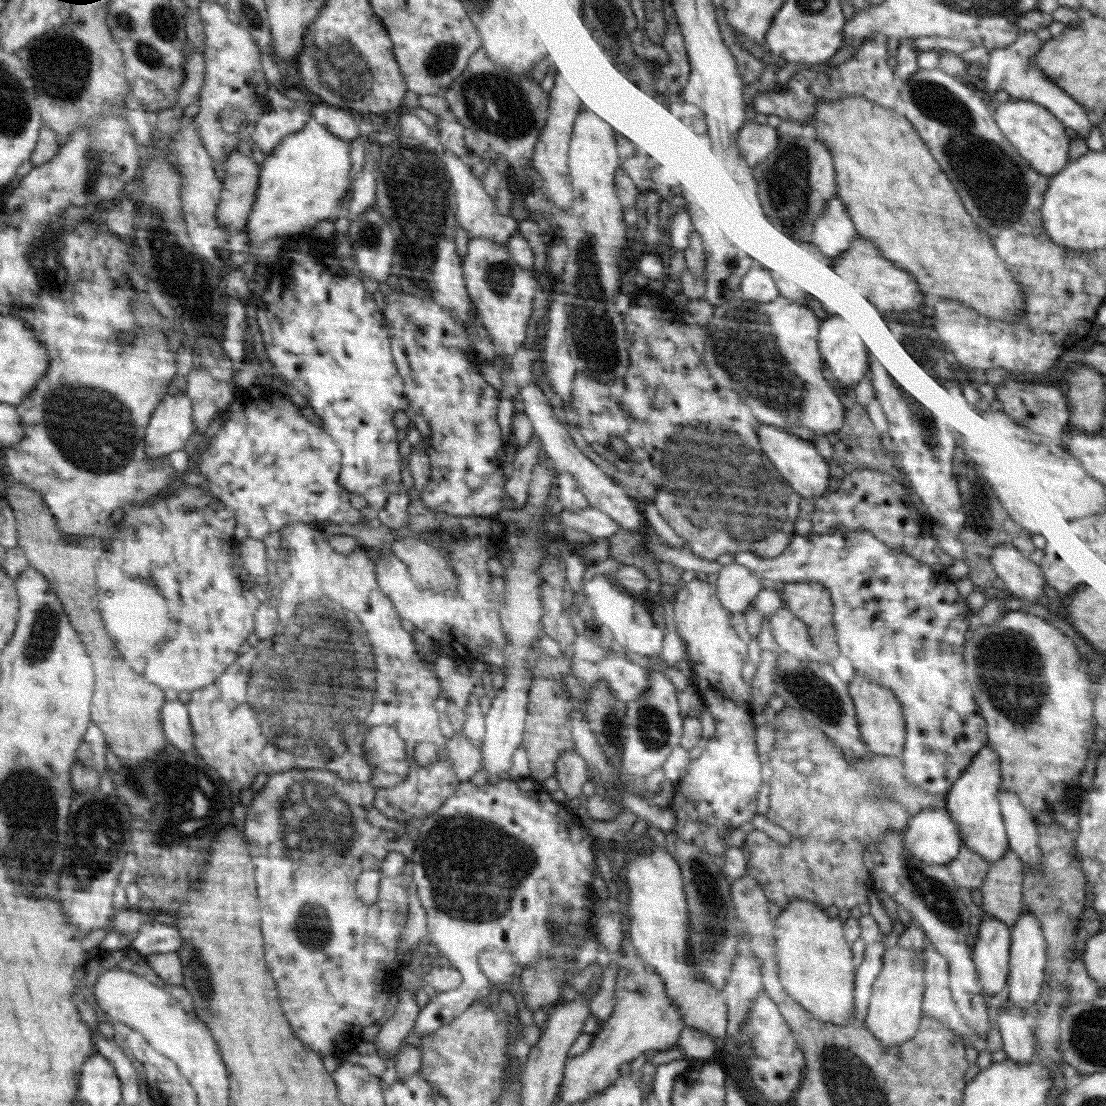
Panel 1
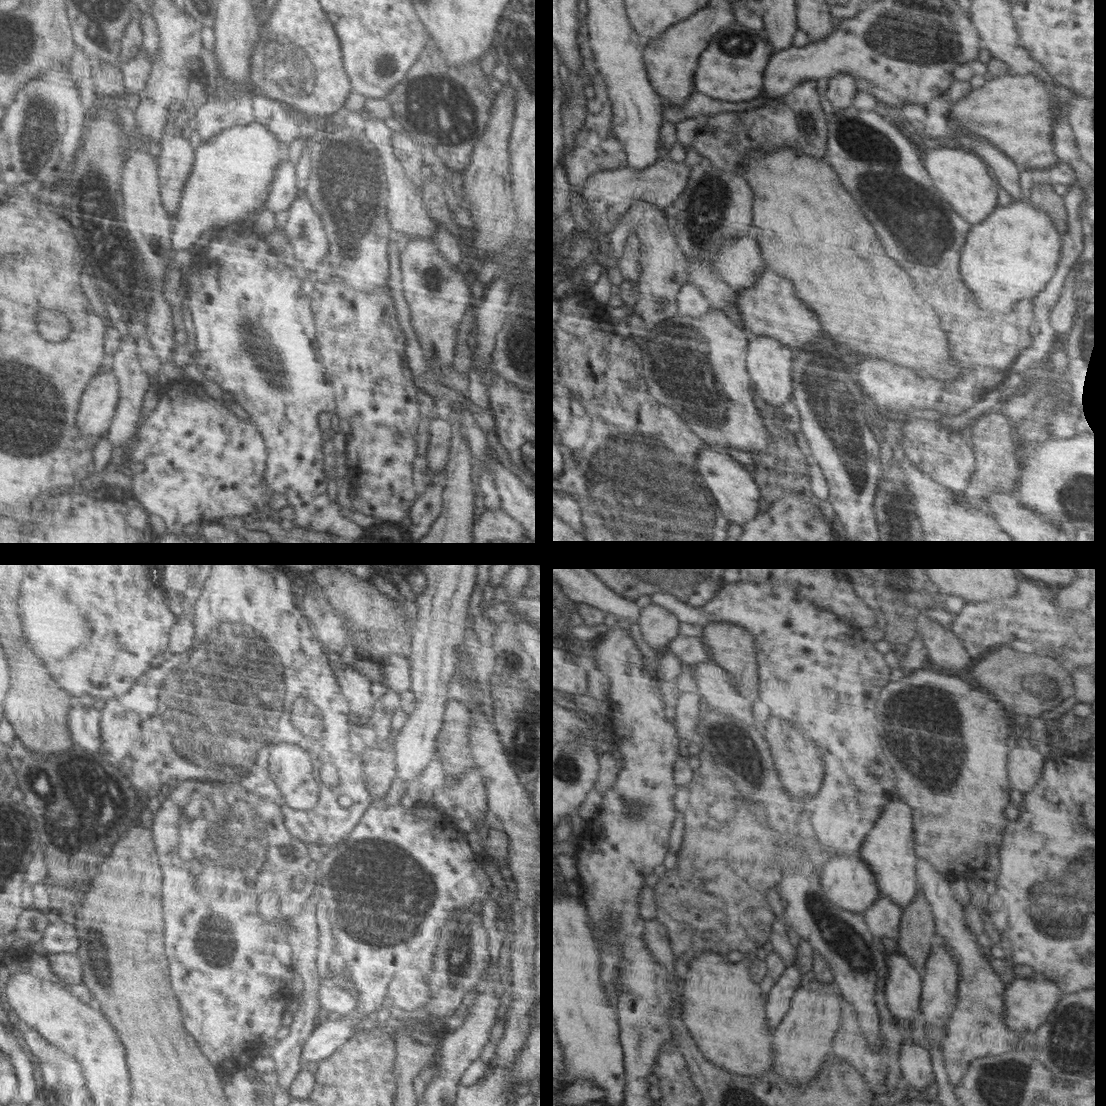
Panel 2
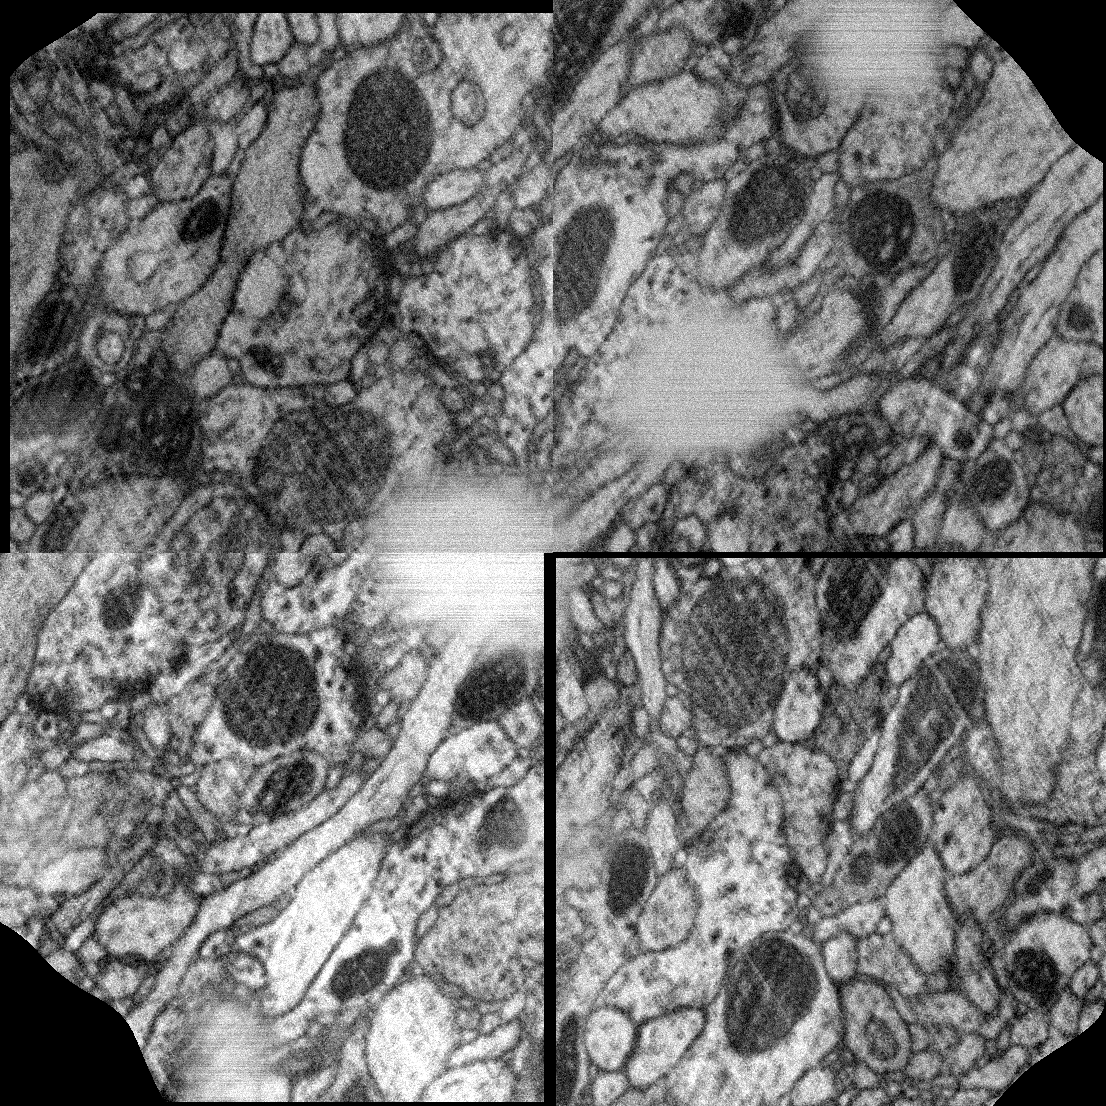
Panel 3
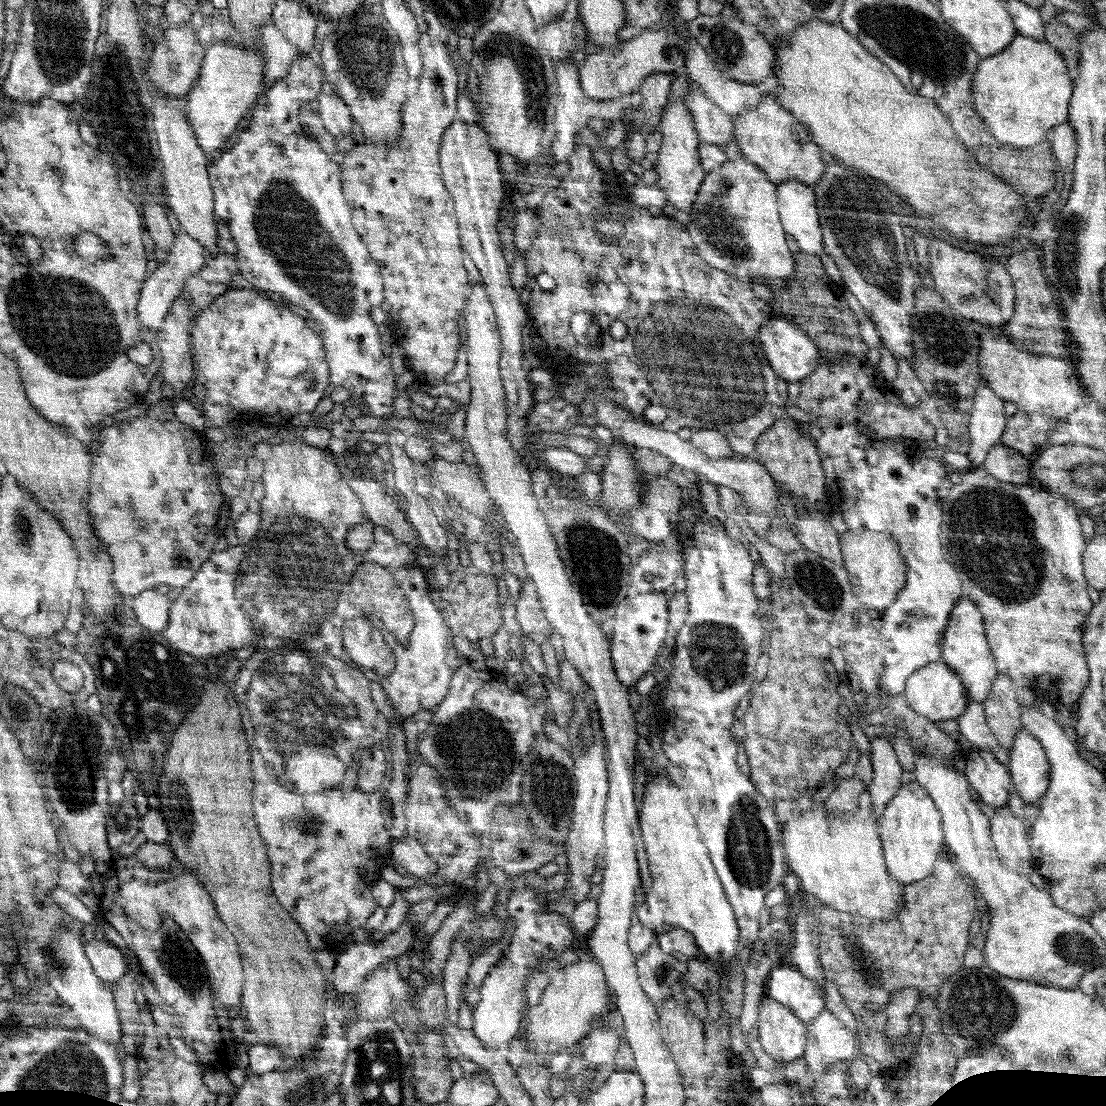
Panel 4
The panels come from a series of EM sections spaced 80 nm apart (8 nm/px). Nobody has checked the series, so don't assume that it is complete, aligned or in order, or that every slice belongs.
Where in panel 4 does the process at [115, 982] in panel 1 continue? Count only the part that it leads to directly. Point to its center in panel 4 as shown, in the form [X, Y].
[182, 898]

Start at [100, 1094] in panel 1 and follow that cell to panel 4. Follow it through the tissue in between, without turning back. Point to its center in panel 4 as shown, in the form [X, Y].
[110, 965]

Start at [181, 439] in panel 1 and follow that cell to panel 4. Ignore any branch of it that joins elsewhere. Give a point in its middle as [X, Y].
[166, 286]

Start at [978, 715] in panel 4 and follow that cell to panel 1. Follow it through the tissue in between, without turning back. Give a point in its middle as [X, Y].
[970, 870]

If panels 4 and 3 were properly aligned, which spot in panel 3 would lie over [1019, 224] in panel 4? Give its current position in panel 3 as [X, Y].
[1037, 825]

